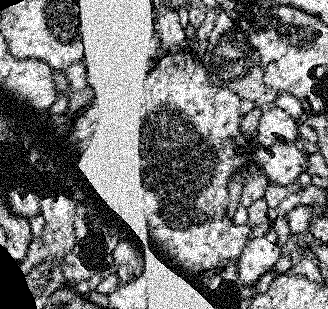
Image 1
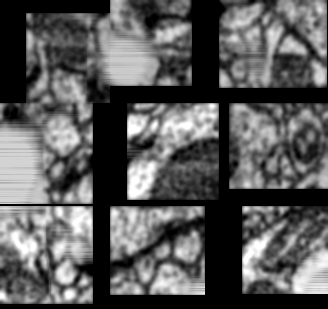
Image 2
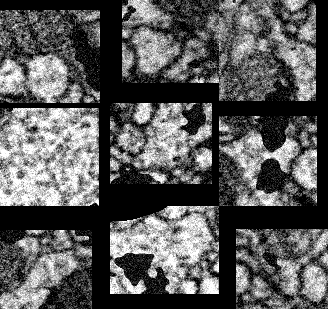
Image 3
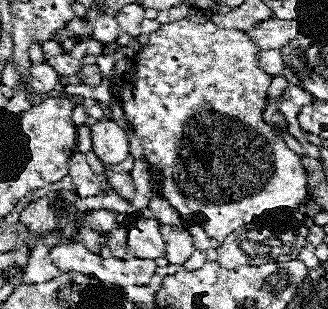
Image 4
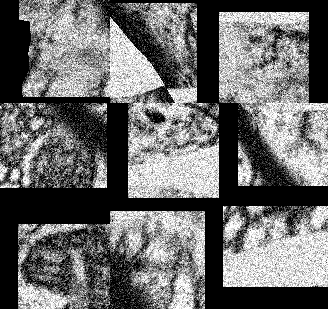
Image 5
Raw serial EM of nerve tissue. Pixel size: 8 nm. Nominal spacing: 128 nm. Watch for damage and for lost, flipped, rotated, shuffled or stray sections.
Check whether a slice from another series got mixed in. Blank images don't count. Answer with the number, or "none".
5

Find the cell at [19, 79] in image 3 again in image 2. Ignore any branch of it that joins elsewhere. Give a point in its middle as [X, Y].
[60, 133]

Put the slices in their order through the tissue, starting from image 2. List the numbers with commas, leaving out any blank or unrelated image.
2, 1, 4, 3

